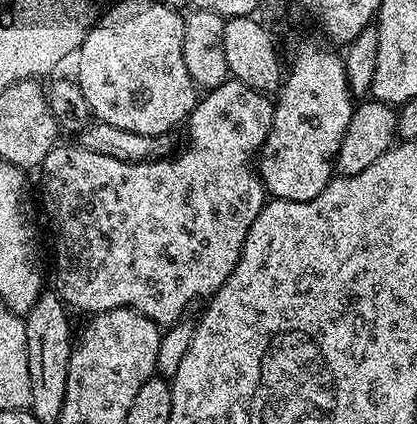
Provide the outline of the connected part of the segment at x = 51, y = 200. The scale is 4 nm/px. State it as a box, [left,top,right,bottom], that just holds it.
[38,78,273,326]

